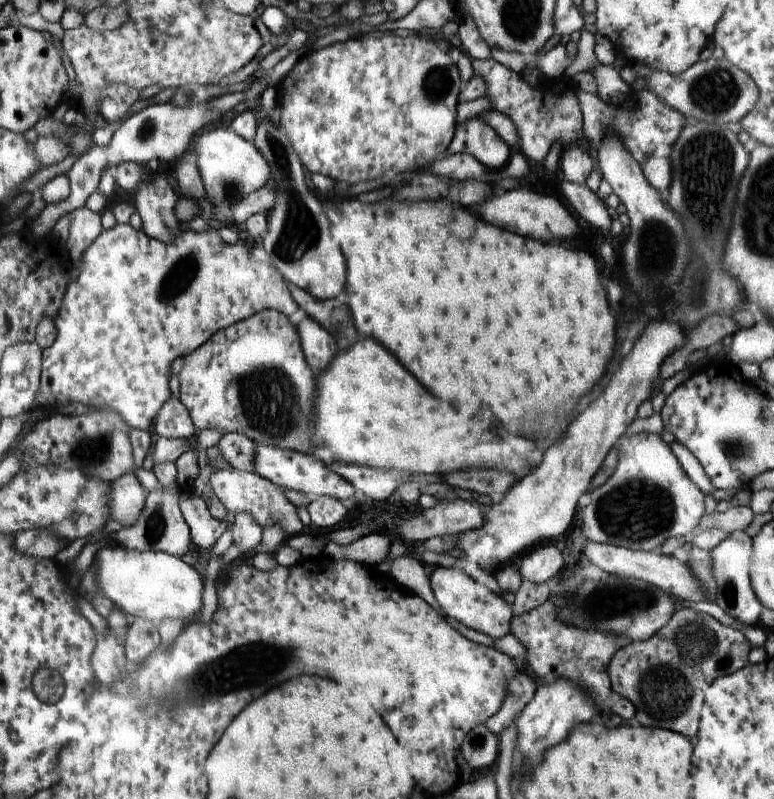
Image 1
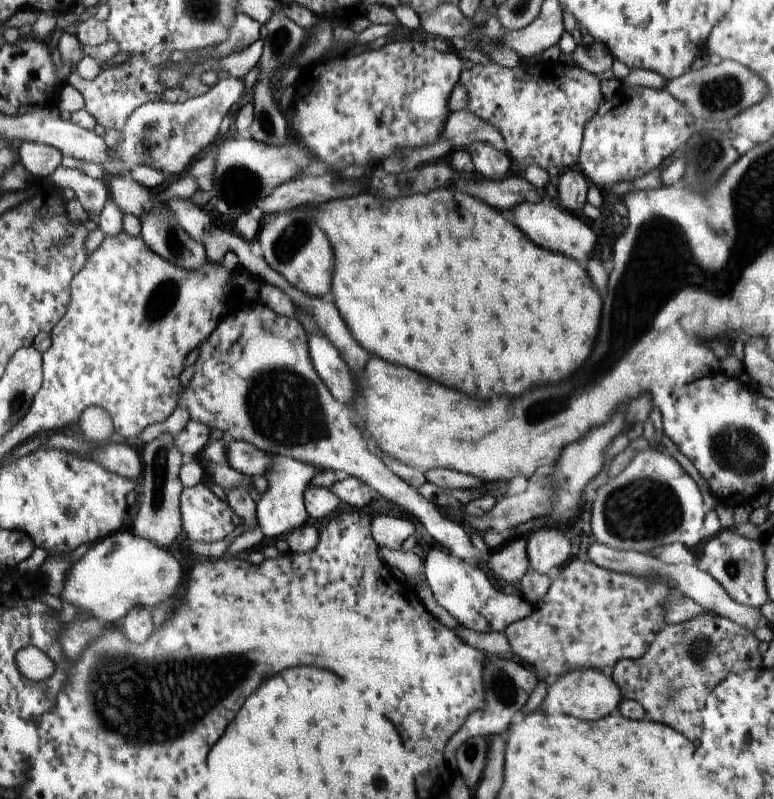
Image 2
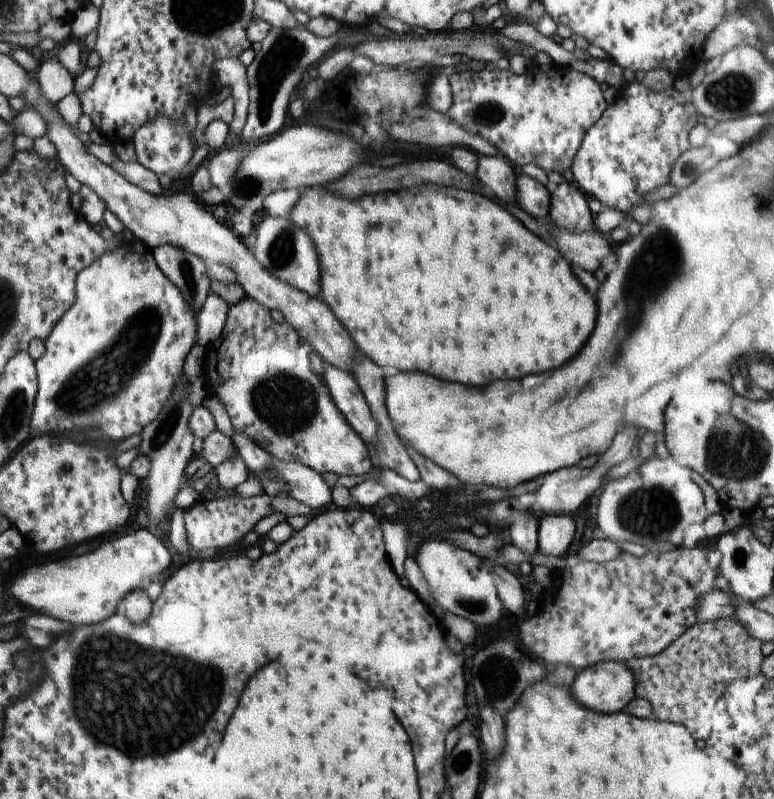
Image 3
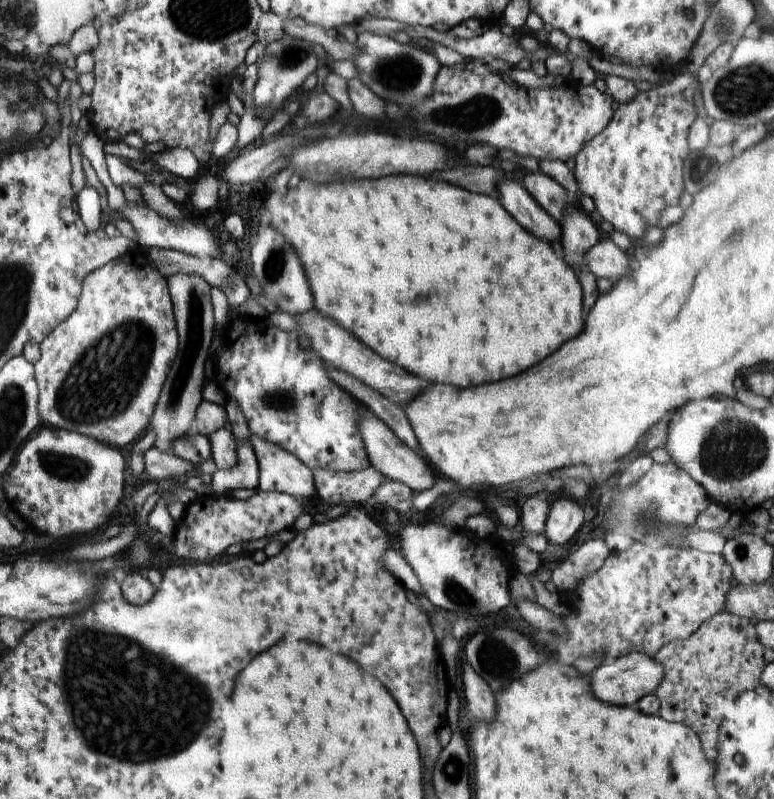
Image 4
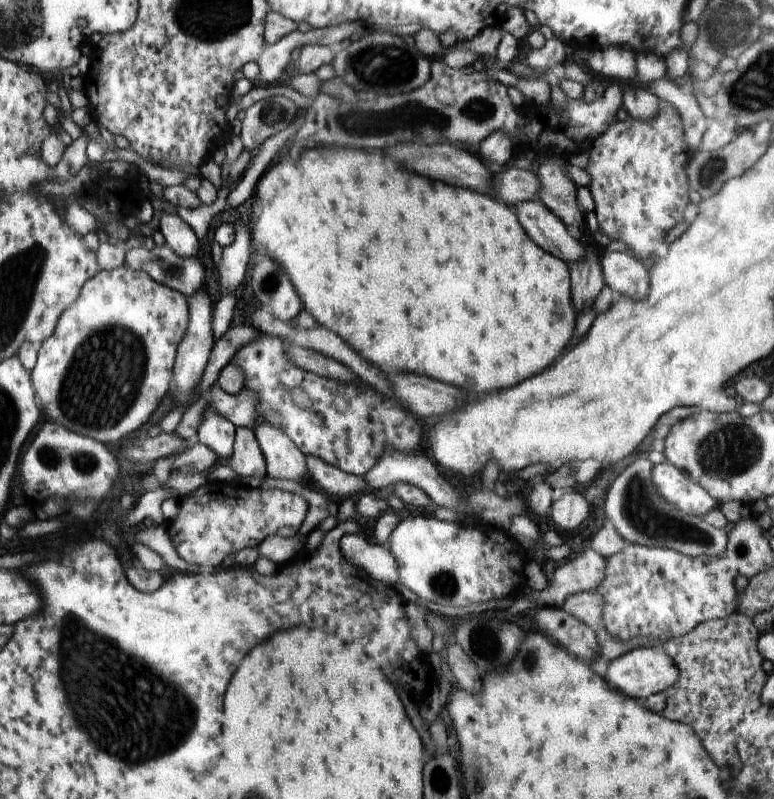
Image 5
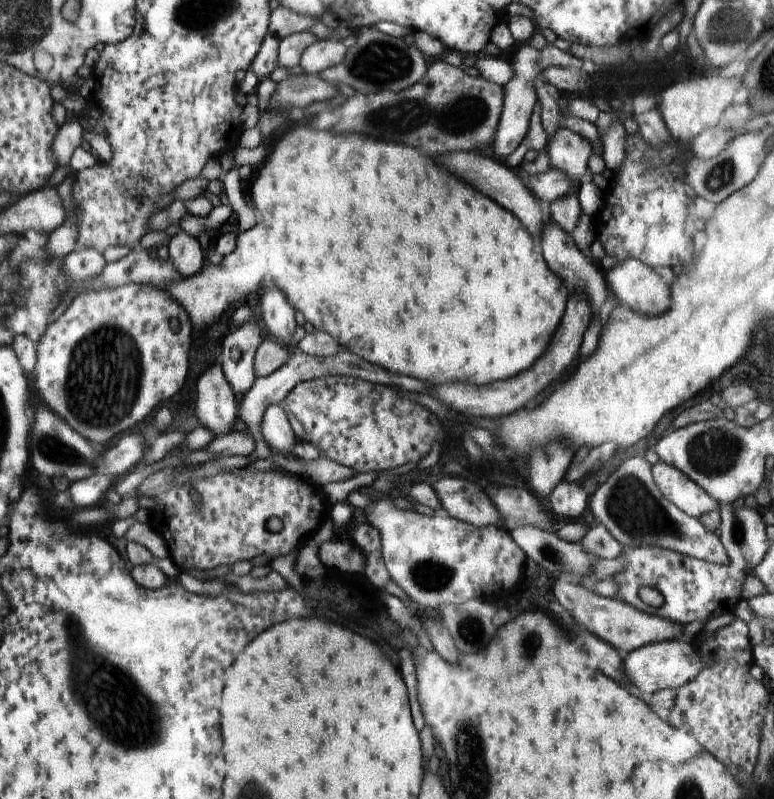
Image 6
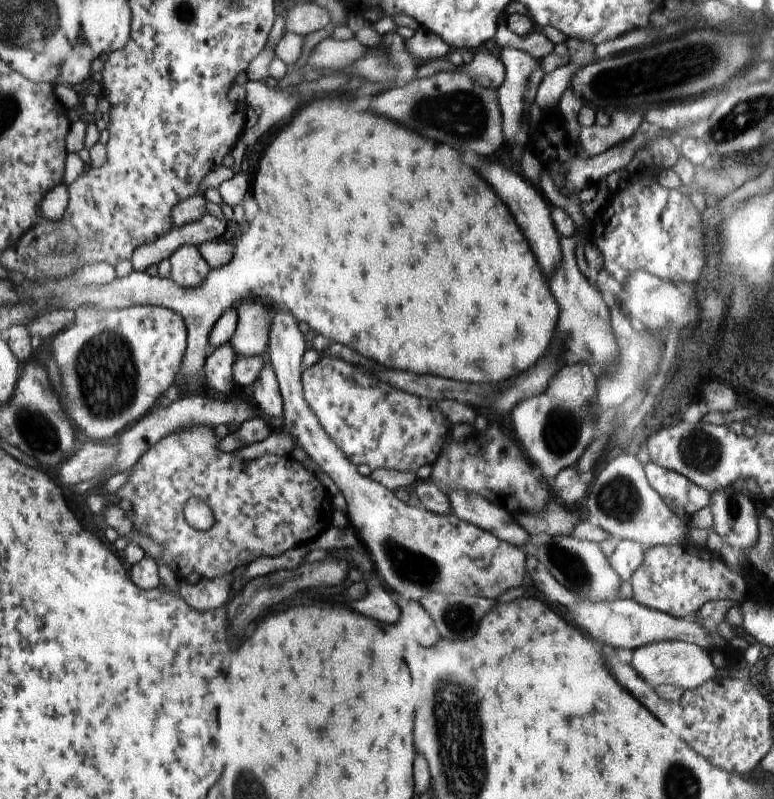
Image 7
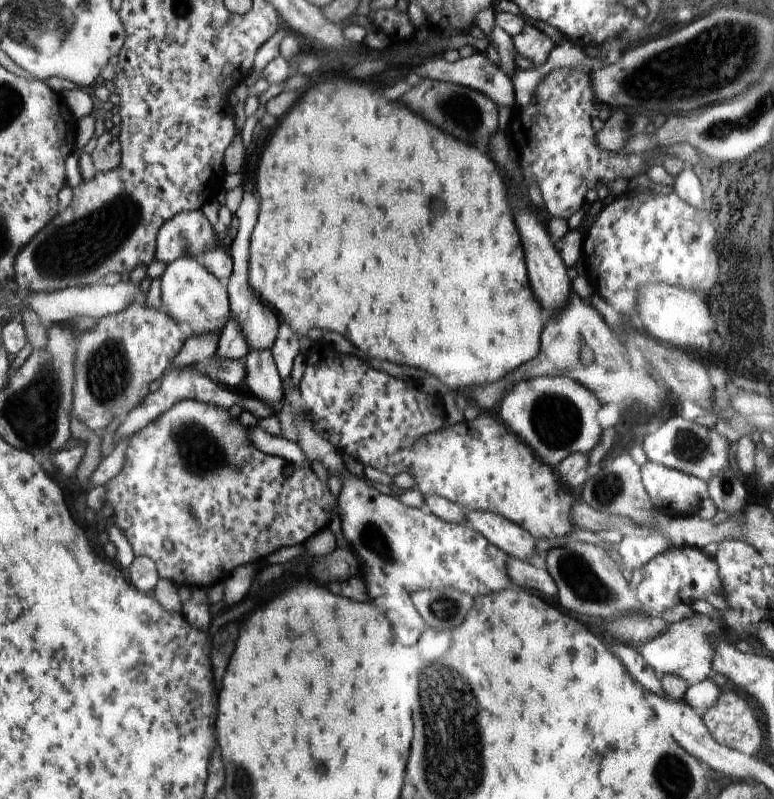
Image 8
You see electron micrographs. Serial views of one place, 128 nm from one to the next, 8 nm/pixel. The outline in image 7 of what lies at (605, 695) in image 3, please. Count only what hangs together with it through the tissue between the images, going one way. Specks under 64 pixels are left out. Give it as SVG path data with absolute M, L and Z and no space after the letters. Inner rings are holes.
M665 641L645 645L634 651L630 665L638 676L652 686L675 685L684 689L696 689L718 672L714 668L710 653L700 646L683 641Z

